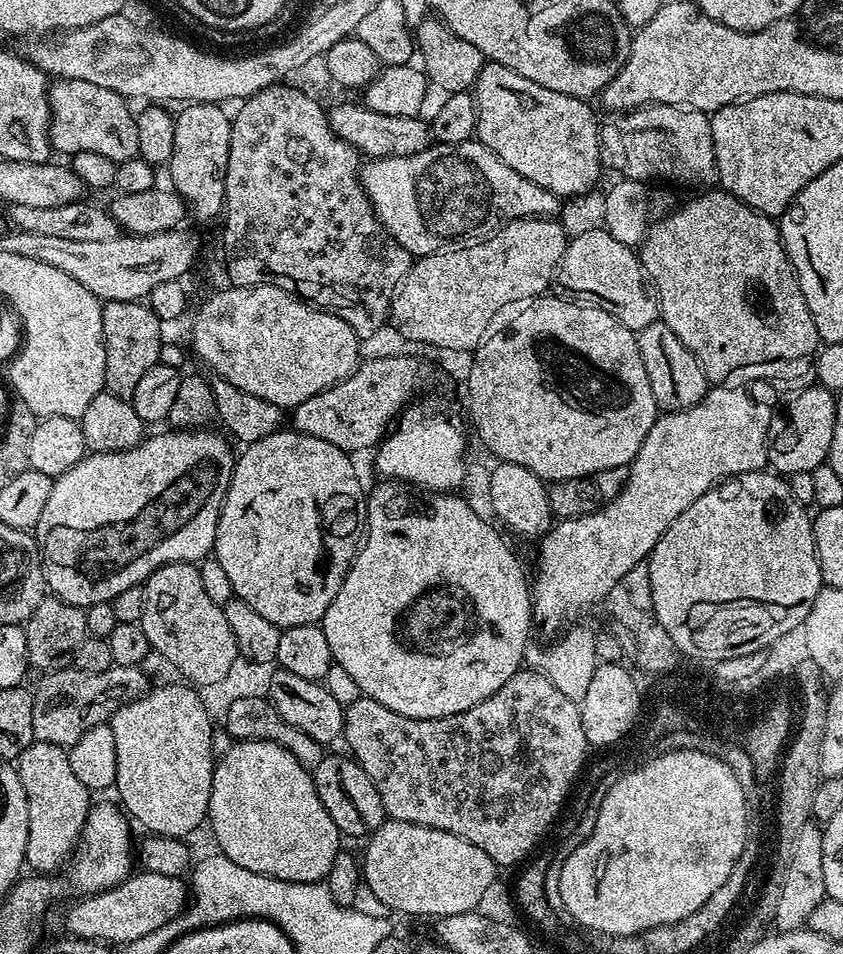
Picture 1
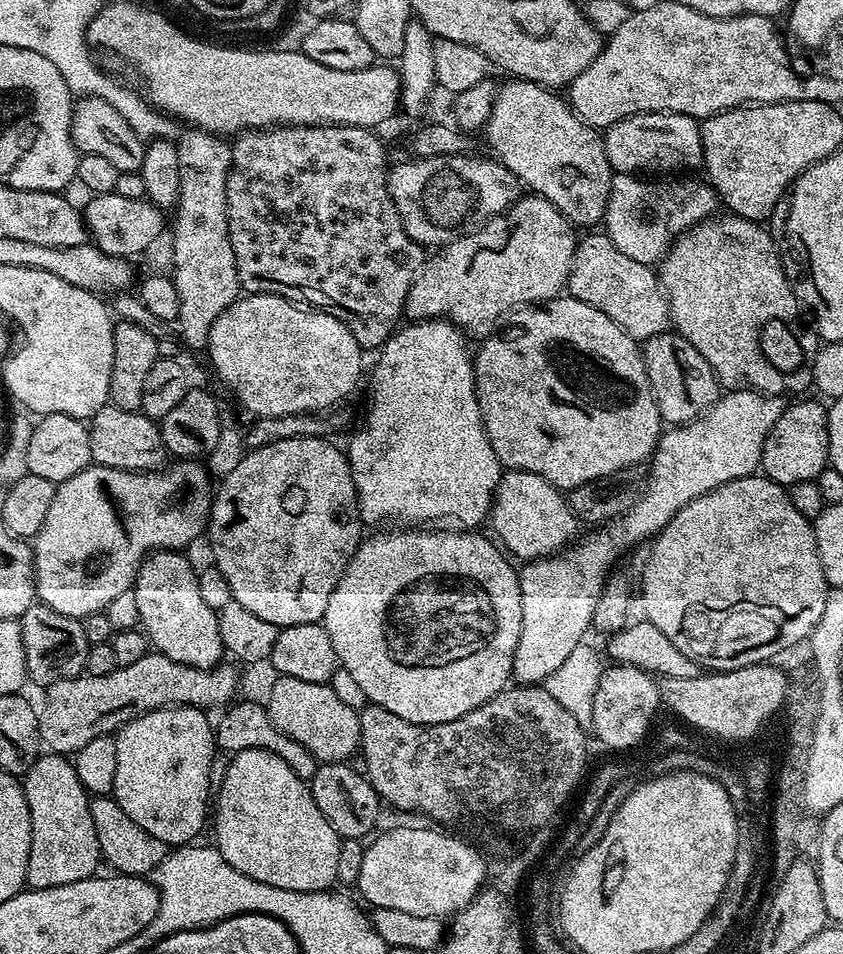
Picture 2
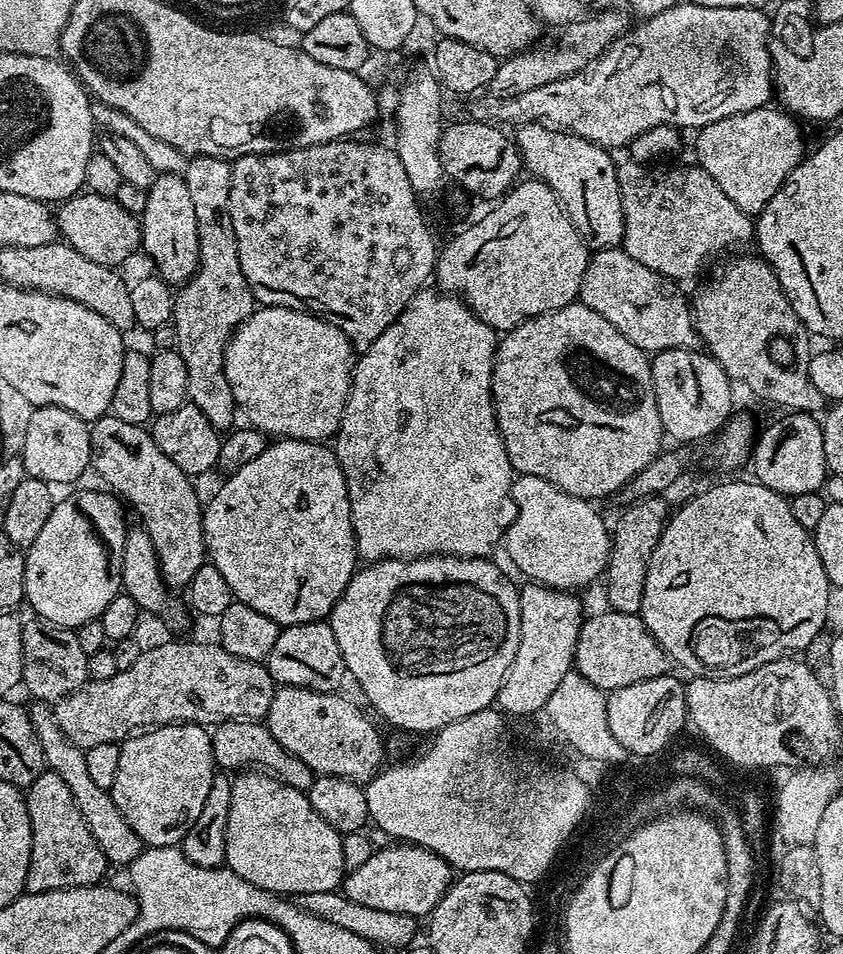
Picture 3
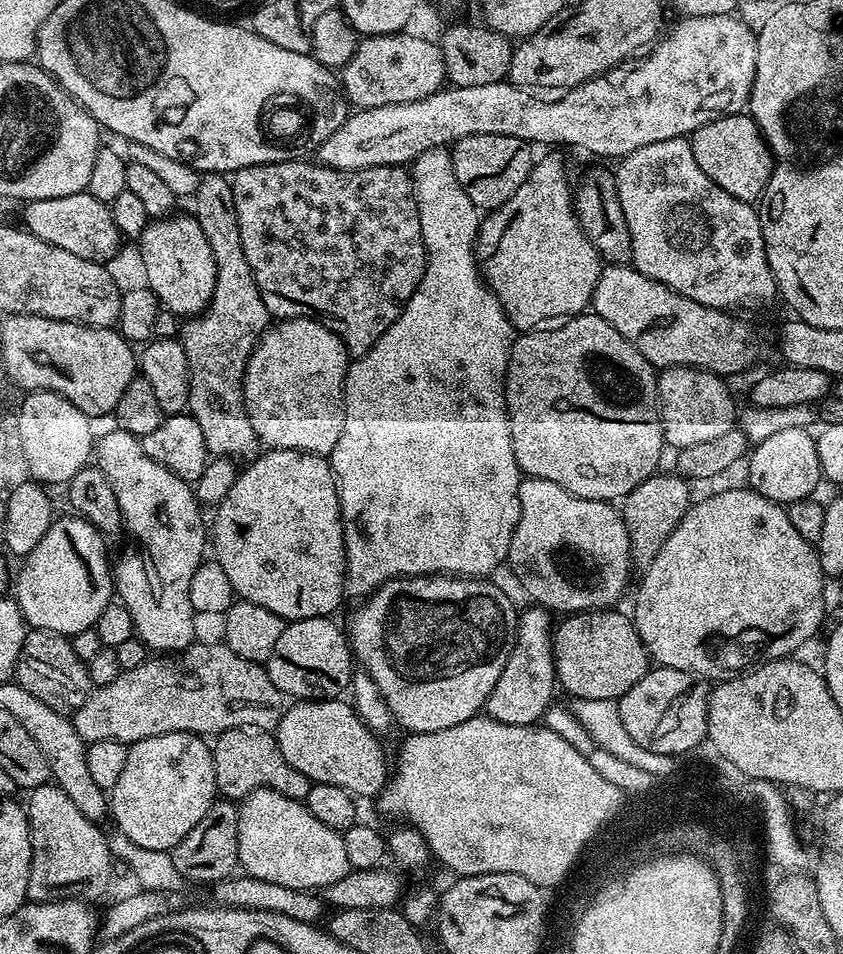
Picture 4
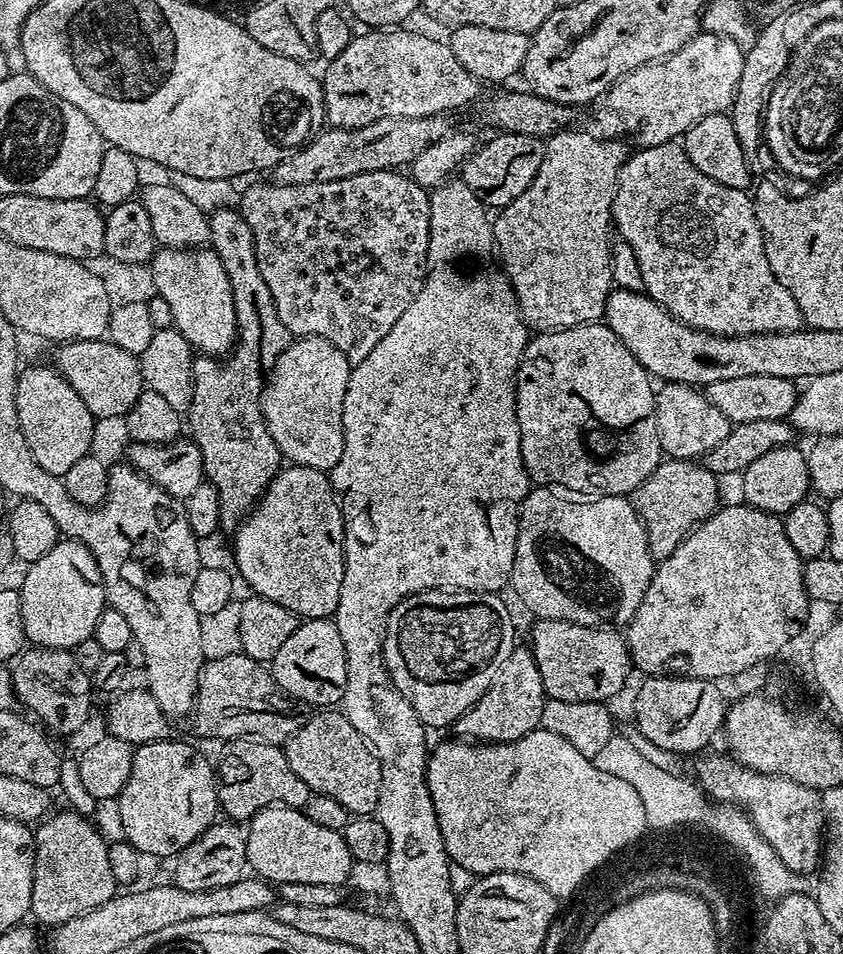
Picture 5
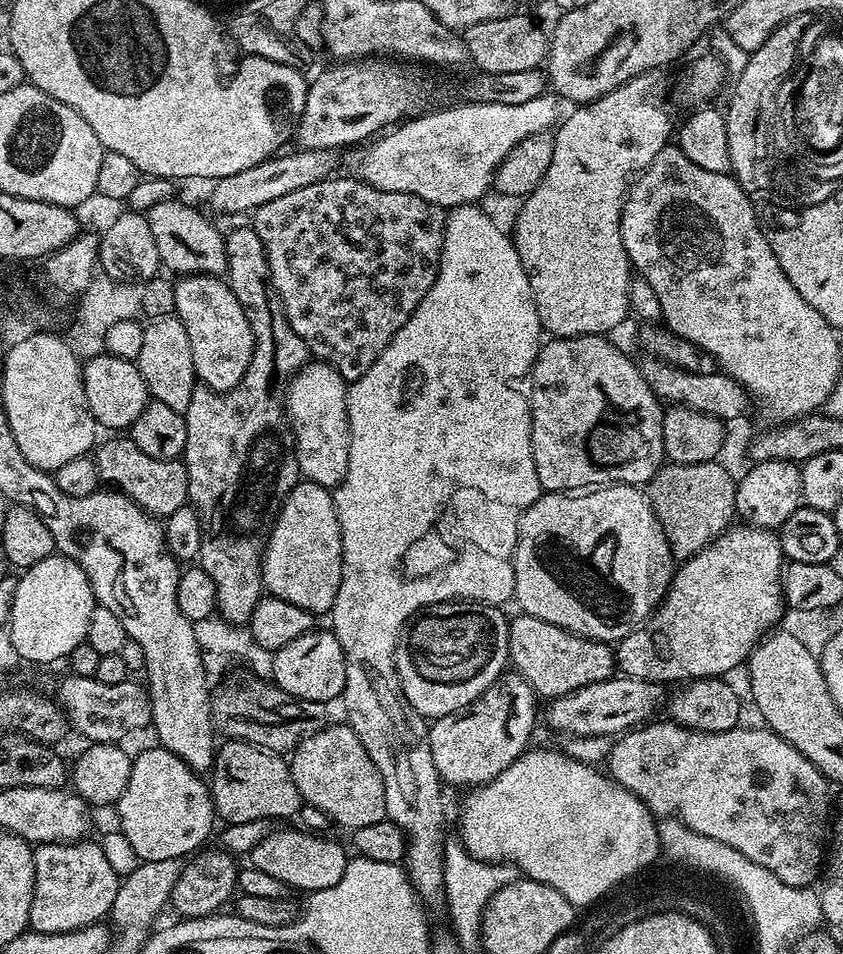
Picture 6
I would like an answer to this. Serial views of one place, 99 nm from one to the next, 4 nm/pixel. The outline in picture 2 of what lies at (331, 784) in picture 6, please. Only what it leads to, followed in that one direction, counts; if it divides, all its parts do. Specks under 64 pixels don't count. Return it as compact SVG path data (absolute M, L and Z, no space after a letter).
M282 675L275 679L268 688L266 699L270 722L274 722L286 738L294 738L294 742L306 746L320 764L351 761L351 756L357 755L360 747L359 711L355 707L352 709L328 684L302 682L302 678Z

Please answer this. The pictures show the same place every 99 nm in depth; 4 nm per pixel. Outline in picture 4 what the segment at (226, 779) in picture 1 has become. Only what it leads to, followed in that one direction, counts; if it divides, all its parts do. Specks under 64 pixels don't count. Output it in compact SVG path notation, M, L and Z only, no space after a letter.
M259 788L239 801L238 807L239 867L247 875L278 886L323 890L350 870L343 835L314 818L304 802Z

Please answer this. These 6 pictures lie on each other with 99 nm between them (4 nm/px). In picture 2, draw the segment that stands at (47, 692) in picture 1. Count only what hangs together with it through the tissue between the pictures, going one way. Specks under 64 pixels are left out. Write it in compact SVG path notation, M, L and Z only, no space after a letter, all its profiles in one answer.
M152 650L148 655L138 658L138 662L130 662L130 666L116 668L110 674L101 676L81 674L47 685L45 692L48 693L44 696L44 705L39 705L38 708L43 747L56 754L75 754L82 750L82 746L86 746L86 742L94 742L94 738L99 736L112 736L119 732L123 724L129 724L134 718L153 712L155 708L187 706L212 710L215 704L231 705L237 699L236 687L240 684L240 676L231 666L233 667L231 663L221 662L215 668L195 668L174 662Z

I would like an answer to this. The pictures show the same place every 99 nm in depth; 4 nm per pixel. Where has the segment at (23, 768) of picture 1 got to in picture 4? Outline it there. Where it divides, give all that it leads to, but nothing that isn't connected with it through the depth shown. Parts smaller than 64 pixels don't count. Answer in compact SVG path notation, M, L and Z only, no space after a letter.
M55 782L31 789L27 793L28 829L32 839L32 861L28 879L28 900L83 900L93 902L112 880L114 852L104 837L101 825L88 820L78 806Z

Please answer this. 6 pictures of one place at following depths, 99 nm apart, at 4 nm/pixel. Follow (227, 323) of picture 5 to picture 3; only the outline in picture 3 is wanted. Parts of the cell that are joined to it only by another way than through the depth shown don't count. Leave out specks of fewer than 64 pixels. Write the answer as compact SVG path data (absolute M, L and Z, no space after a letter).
M168 172L159 173L147 190L146 210L138 218L142 251L153 260L155 275L171 286L182 286L191 277L198 254L198 221L196 221L194 214L194 201L190 199L190 190L186 190L183 175Z

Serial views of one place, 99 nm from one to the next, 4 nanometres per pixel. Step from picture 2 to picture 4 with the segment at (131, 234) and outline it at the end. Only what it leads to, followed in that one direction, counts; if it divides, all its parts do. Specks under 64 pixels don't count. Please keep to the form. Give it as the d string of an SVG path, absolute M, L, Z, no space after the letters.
M86 190L78 194L66 194L66 198L29 200L23 208L22 224L30 235L36 235L42 242L58 246L59 249L70 250L71 253L78 254L79 258L105 265L122 247L122 237L118 226L114 226L111 207Z

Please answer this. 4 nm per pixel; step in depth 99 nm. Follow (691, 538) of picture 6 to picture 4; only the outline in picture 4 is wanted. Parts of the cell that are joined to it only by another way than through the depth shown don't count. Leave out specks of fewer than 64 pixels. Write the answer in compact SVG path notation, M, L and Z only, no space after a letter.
M654 474L646 478L630 494L625 496L619 505L618 511L624 517L624 525L630 538L630 550L632 551L632 562L637 569L643 570L658 558L658 550L670 538L672 531L682 522L682 518L688 513L690 505L693 503L694 495L690 489L689 481L679 474L672 476L660 476Z

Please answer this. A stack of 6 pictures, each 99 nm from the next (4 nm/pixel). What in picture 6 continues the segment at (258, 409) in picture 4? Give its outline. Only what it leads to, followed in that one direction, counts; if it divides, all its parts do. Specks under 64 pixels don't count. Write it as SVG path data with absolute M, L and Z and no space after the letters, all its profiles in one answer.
M309 362L292 377L286 393L286 420L296 445L300 475L305 481L334 490L350 466L348 389L338 370L323 362Z

